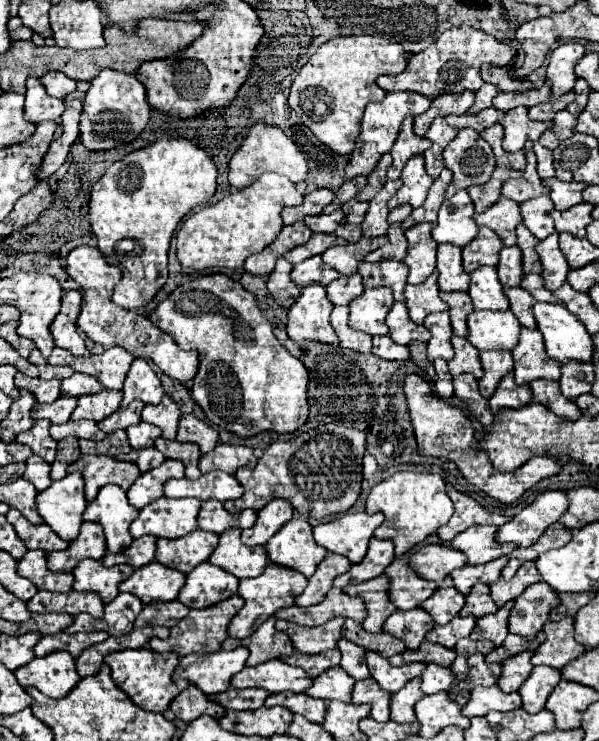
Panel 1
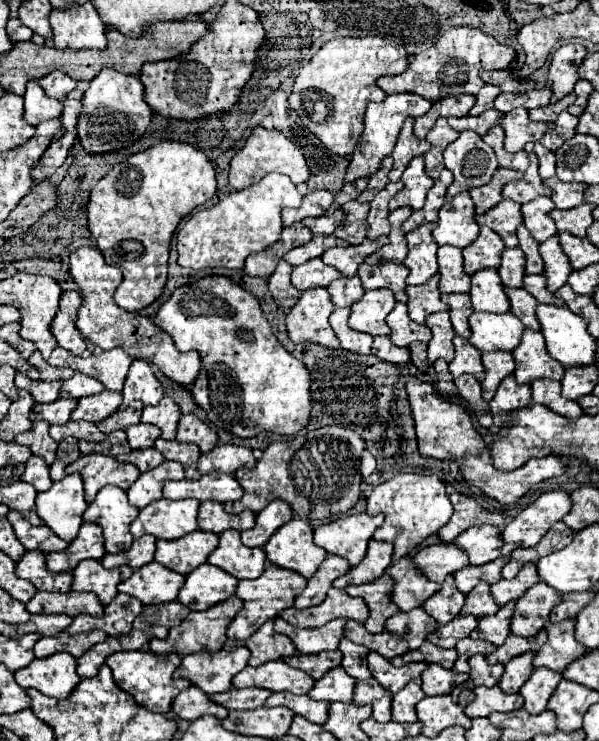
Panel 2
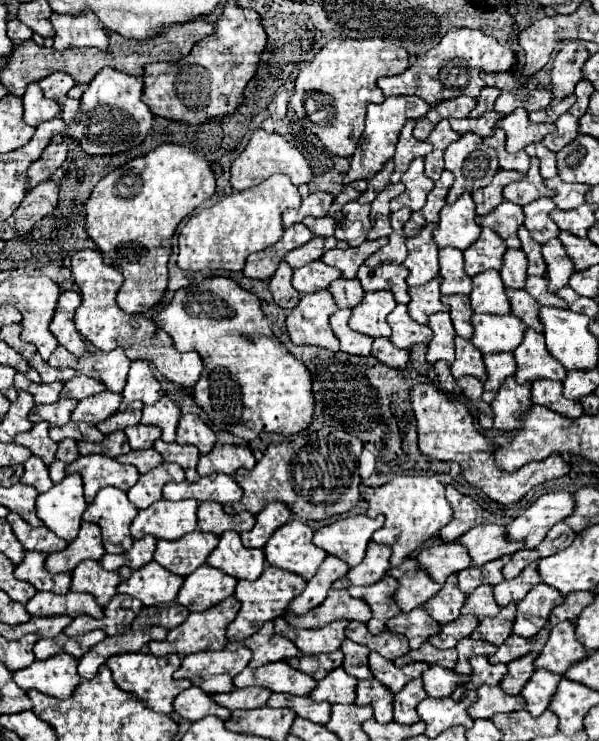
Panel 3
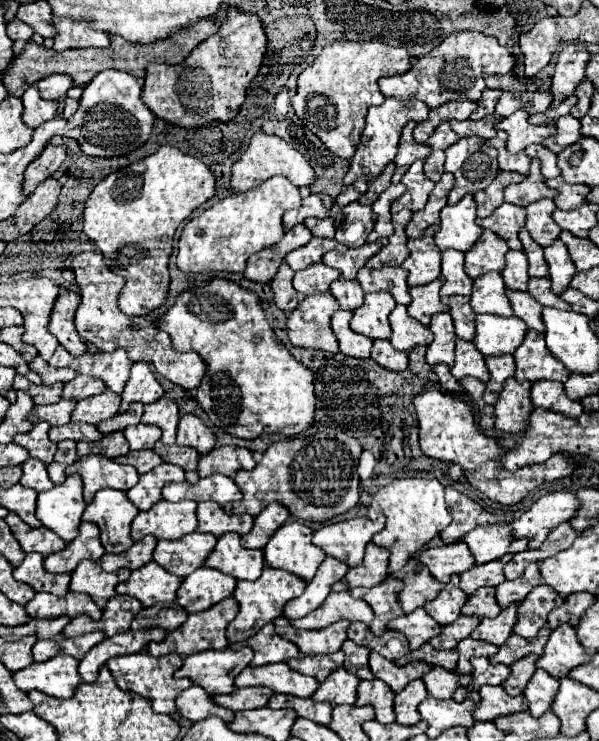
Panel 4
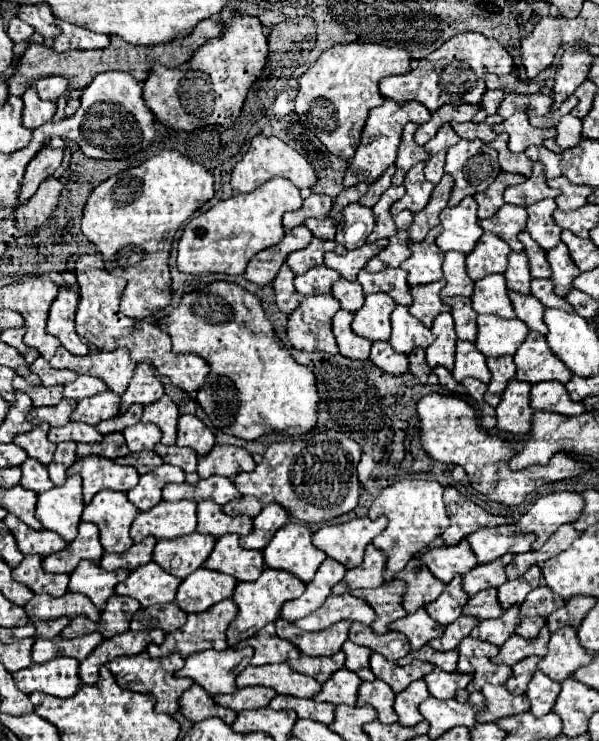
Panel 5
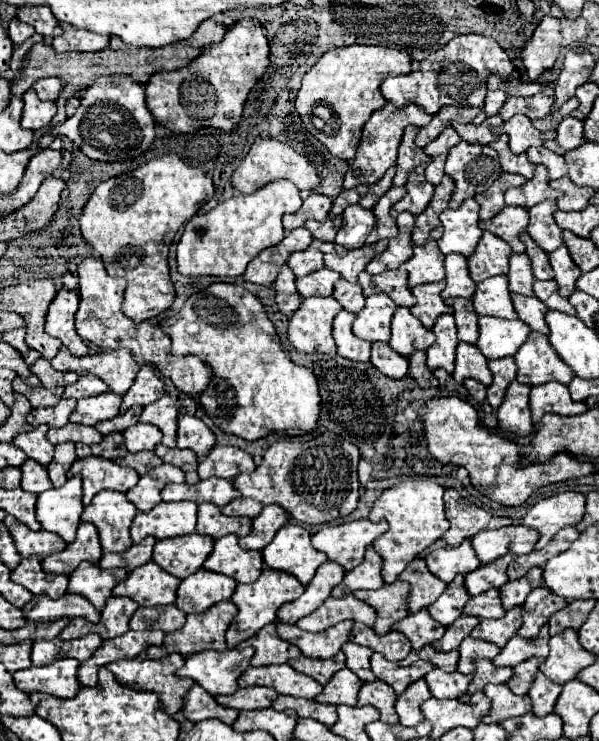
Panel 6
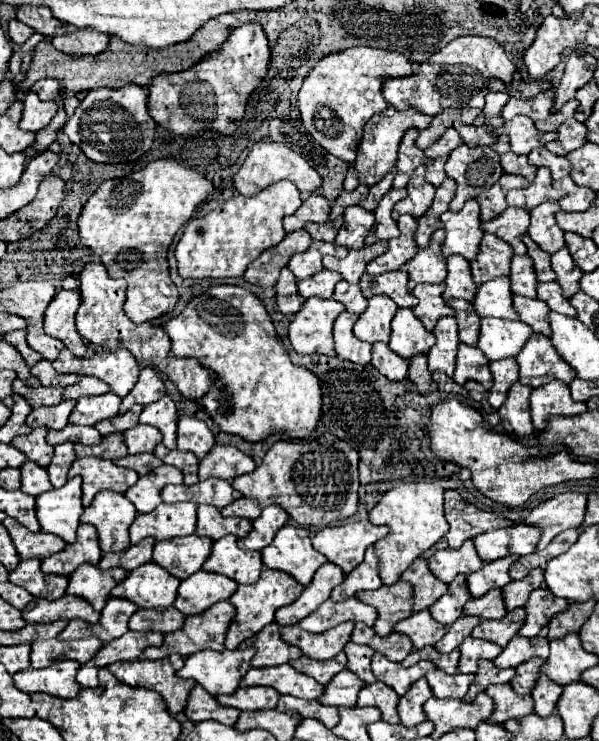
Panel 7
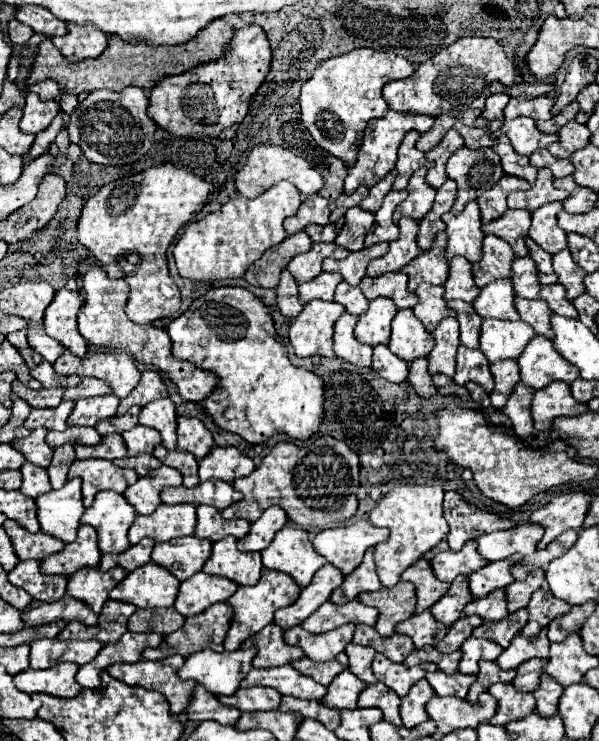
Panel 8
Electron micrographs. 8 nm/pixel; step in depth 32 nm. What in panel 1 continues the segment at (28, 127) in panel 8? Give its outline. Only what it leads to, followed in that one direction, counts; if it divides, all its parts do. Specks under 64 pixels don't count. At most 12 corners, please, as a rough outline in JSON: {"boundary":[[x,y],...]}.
{"boundary":[[28,80],[24,118],[32,124],[60,120],[64,102]]}

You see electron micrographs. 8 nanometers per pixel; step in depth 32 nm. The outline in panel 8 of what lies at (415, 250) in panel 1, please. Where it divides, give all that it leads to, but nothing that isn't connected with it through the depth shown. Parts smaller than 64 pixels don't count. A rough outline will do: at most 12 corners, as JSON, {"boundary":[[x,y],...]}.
{"boundary":[[440,232],[434,248],[402,268],[408,290],[418,284],[444,284],[450,262],[444,256],[448,234]]}

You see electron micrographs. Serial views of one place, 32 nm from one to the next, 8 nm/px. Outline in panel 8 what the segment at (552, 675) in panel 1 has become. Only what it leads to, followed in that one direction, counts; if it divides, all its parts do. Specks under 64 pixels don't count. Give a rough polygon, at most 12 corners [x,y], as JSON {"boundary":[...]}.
{"boundary":[[544,674],[534,698],[540,716],[558,712],[564,686]]}

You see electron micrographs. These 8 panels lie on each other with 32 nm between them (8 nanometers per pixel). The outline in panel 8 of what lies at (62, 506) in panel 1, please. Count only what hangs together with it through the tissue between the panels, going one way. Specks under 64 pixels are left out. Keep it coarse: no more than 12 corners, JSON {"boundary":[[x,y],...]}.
{"boundary":[[80,478],[36,498],[44,534],[76,540],[84,514]]}

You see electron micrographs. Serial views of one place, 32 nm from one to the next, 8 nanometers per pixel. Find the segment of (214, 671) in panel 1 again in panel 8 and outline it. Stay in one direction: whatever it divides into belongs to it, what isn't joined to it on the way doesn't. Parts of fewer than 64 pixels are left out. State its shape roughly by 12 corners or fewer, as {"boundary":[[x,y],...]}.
{"boundary":[[256,648],[200,650],[178,670],[216,696],[232,694],[252,670]]}

